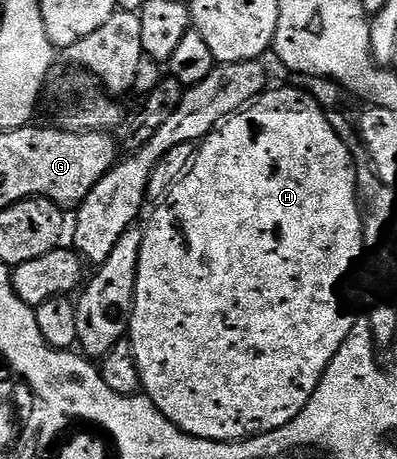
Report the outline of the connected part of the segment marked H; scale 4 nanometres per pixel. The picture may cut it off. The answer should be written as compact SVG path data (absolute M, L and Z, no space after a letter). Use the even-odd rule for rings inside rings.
M281 86L278 90L267 91L266 94L264 91L264 94L258 97L256 103L248 107L247 112L234 114L231 120L224 123L223 128L218 129L216 133L208 134L197 146L195 164L191 168L191 172L187 172L187 176L179 184L175 184L175 188L171 188L171 192L166 198L162 198L160 202L156 203L154 210L157 211L150 216L149 223L144 223L143 226L145 235L143 236L143 248L139 252L139 264L137 265L137 295L133 301L133 314L129 318L129 333L127 335L127 342L131 347L131 356L137 361L137 371L141 377L141 390L144 397L150 398L159 408L159 412L163 412L163 416L175 423L184 434L190 434L192 438L206 438L212 442L244 442L246 438L257 438L261 434L291 424L291 420L295 420L295 416L299 416L299 412L303 412L303 408L311 400L315 388L319 388L331 360L335 360L335 352L339 352L343 340L347 340L355 321L352 306L353 294L349 289L352 286L354 289L355 278L353 282L353 273L356 272L357 265L361 262L361 254L364 255L366 249L363 232L361 231L361 221L359 220L359 208L357 207L357 172L353 155L345 147L343 140L339 140L339 136L331 128L327 116L319 108L319 104L315 104L315 100L309 97L304 89L296 90L293 86Z

